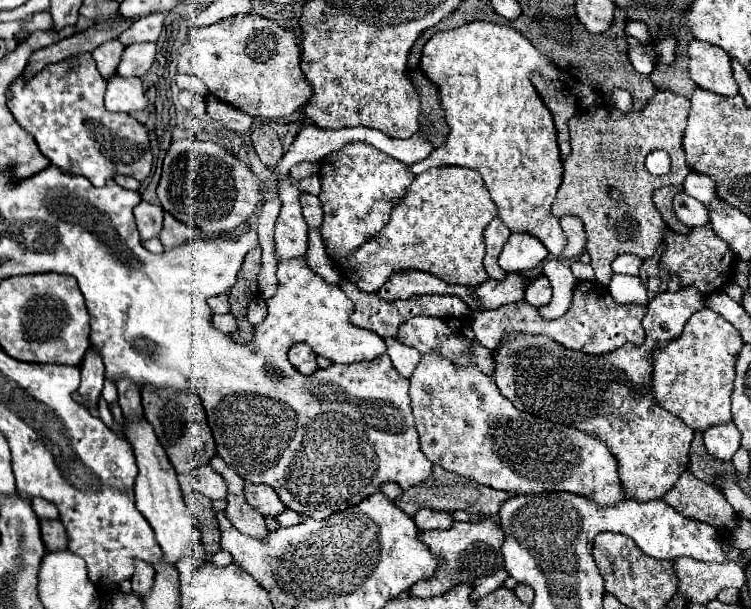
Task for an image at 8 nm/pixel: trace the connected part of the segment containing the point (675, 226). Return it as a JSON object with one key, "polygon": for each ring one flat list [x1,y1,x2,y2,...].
{"polygon":[[659,188,659,192,655,192,653,194,653,202,655,202,655,206,657,206,657,210,661,212,661,216,663,216,663,220,665,220,665,224,673,230,673,232,679,232,679,234,689,234,689,226,685,226,685,224,681,224,679,220,677,220,677,216,675,216,675,212,673,212,673,204,671,204,671,200,673,200,673,196,677,194,677,190,673,190,673,188]]}

